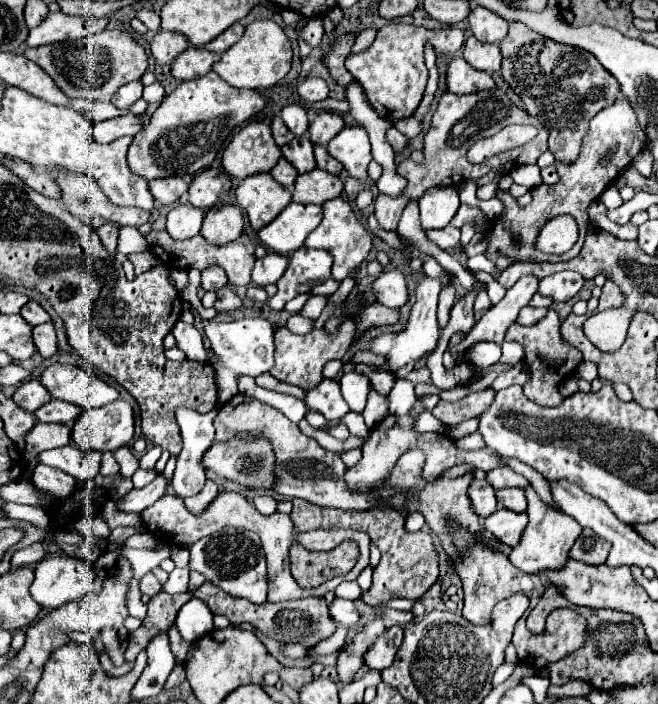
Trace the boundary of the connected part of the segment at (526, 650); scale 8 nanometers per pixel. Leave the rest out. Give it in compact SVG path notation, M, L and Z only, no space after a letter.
M559 608L559 610L554 610L551 616L548 616L548 626L546 626L546 634L544 634L544 636L532 634L532 632L526 628L526 616L522 616L522 618L516 622L512 644L516 646L516 650L518 650L518 660L520 660L522 664L528 664L528 666L540 670L540 668L546 668L550 662L560 660L560 656L566 656L566 654L578 650L578 648L582 646L584 632L586 632L586 620L584 620L578 612L570 610L570 608Z

